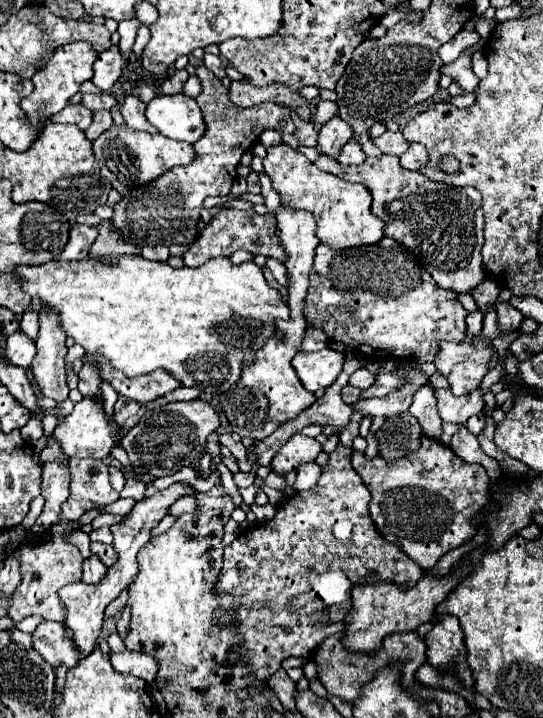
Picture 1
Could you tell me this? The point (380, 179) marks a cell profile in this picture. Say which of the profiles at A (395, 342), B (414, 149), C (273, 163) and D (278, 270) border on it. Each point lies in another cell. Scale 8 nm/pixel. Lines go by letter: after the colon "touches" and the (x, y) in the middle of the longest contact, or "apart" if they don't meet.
A: touches (421, 264)
B: touches (405, 168)
C: touches (360, 184)
D: apart

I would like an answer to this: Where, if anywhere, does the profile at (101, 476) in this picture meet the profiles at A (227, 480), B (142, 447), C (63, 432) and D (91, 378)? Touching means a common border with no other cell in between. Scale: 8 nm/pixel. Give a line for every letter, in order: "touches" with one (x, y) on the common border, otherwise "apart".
A: apart
B: apart
C: touches (85, 457)
D: apart

